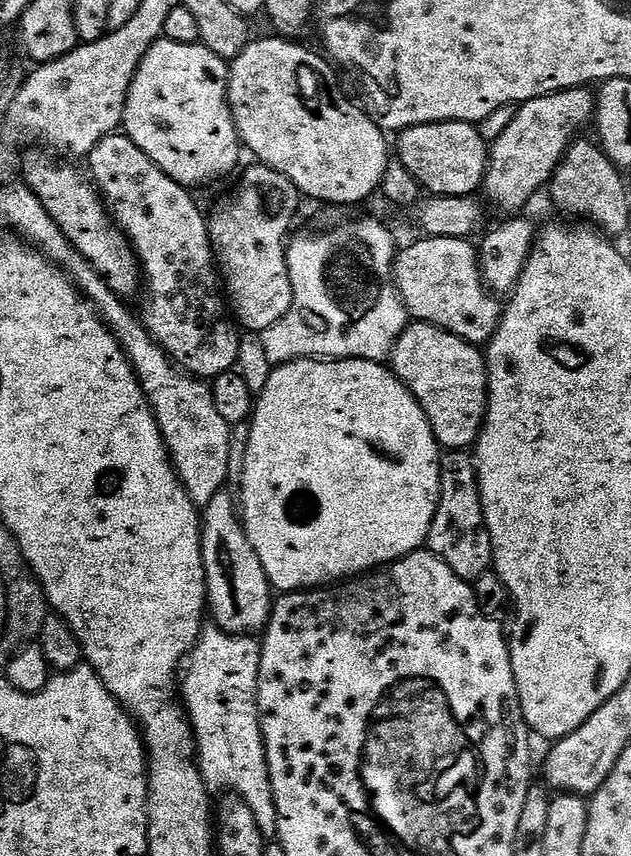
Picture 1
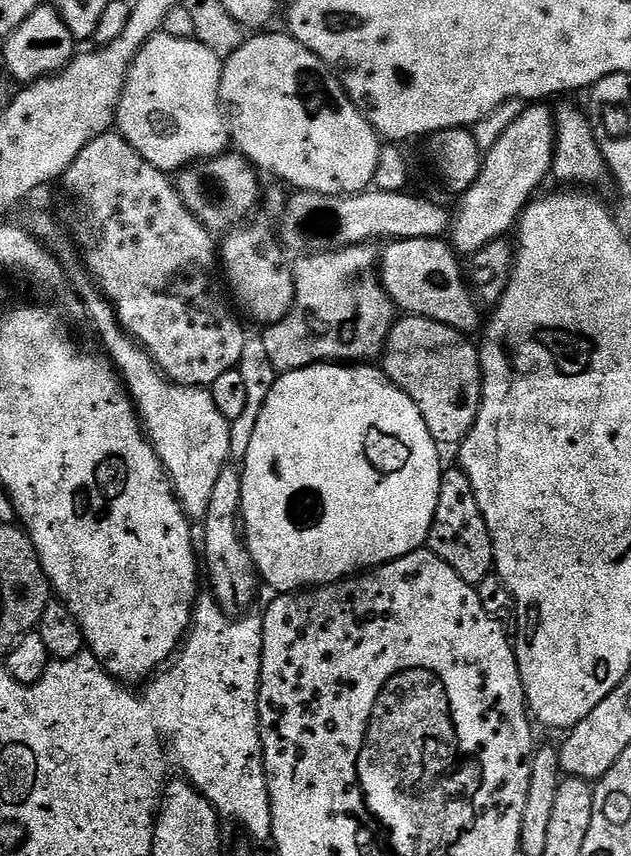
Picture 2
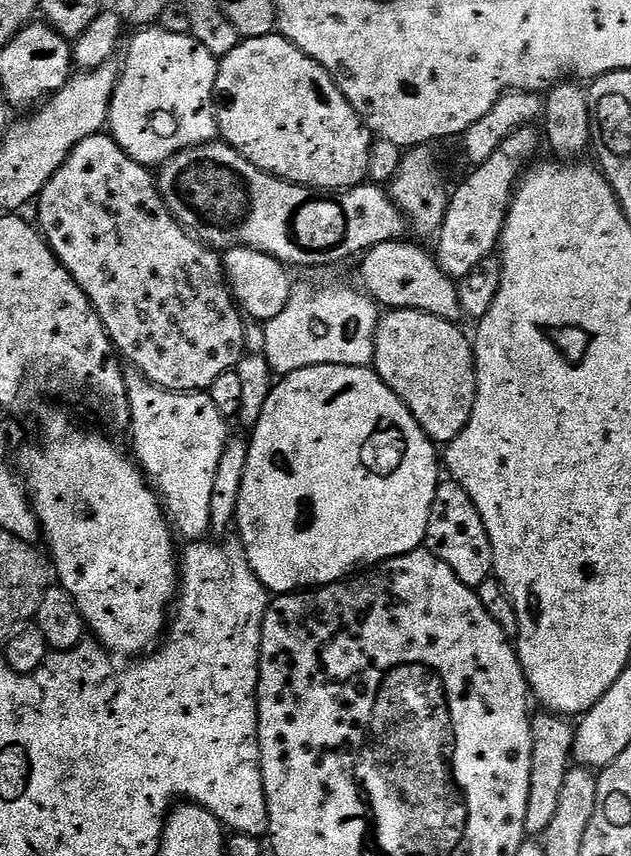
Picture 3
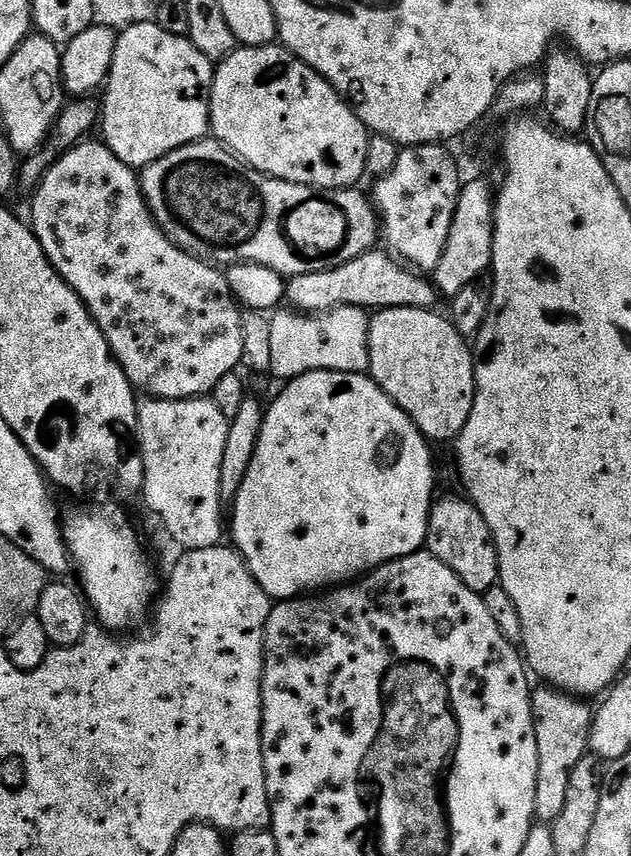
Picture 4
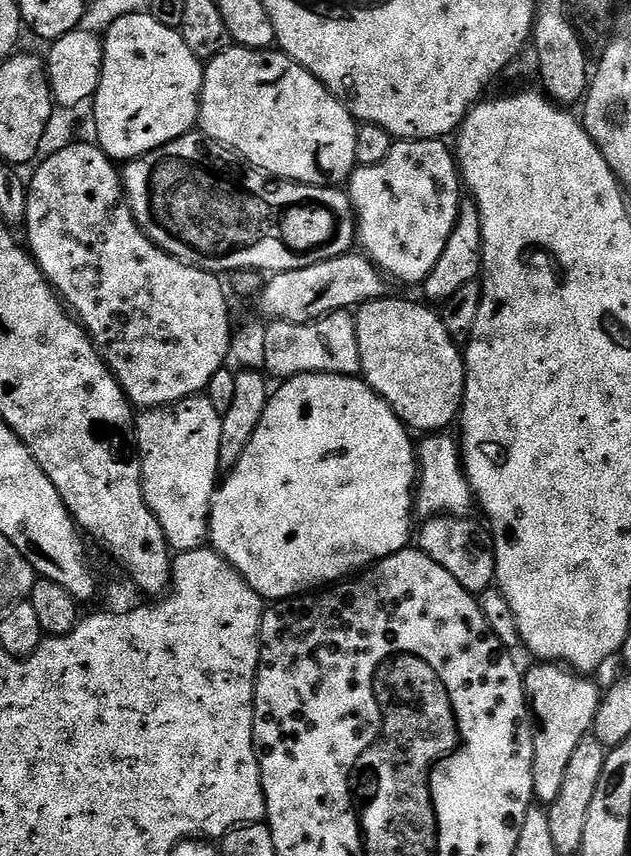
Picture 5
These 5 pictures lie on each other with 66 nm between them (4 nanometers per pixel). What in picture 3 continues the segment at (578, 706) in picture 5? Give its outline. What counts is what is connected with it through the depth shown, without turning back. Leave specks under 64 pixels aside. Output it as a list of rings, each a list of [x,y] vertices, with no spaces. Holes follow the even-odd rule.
[[[547,710],[541,711],[541,716],[538,714],[532,716],[532,765],[530,766],[530,798],[526,802],[526,822],[524,823],[524,831],[529,837],[540,838],[543,837],[544,831],[550,826],[550,821],[554,819],[554,814],[558,810],[558,802],[562,794],[562,785],[564,785],[564,780],[566,779],[566,774],[568,769],[573,767],[574,757],[572,754],[572,747],[574,746],[574,738],[576,737],[576,729],[565,717],[555,715]]]

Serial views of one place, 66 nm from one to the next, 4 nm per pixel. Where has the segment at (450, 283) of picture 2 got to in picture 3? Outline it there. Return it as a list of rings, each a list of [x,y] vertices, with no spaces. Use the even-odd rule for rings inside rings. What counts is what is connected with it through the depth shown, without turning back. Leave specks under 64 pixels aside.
[[[407,239],[382,242],[363,253],[360,264],[360,280],[377,305],[388,310],[409,308],[426,314],[434,314],[443,320],[453,322],[461,319],[460,299],[456,289],[457,281],[441,270],[435,255],[416,244],[407,244]]]

